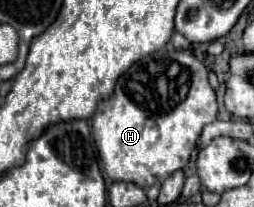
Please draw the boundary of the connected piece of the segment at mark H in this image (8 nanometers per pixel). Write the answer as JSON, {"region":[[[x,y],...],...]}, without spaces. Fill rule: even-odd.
{"region":[[[168,45],[134,63],[118,77],[114,93],[98,101],[98,109],[92,117],[92,135],[104,171],[112,181],[130,181],[142,189],[148,189],[160,185],[166,177],[188,163],[190,151],[200,139],[204,125],[212,123],[216,115],[216,93],[208,83],[208,69],[204,63],[198,61],[190,51],[180,51]]]}

